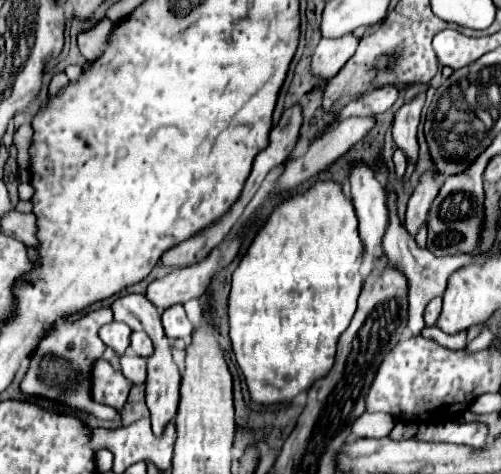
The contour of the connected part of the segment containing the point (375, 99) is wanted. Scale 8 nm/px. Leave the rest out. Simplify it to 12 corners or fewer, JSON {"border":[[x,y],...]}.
{"border":[[387,86],[363,98],[375,114],[397,102],[397,86]]}

